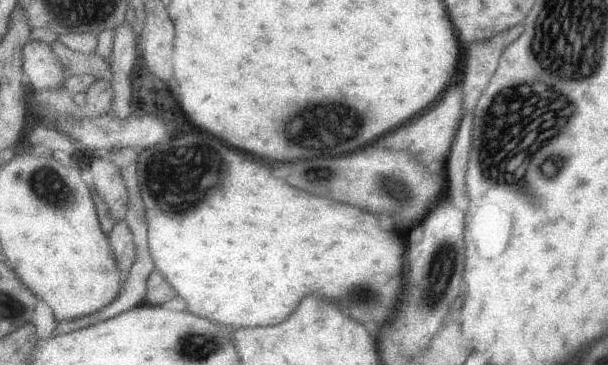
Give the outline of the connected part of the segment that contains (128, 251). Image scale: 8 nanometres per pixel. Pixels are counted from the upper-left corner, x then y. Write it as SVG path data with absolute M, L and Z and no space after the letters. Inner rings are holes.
M119 220L115 224L115 228L111 230L111 242L113 242L113 252L115 252L115 258L117 258L117 264L121 266L123 276L129 278L129 272L135 266L139 252L137 252L135 236L133 236L127 220Z

